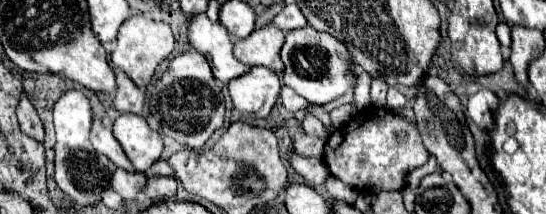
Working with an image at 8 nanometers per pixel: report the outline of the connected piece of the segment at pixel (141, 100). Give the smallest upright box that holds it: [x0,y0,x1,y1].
[113,68,145,114]

